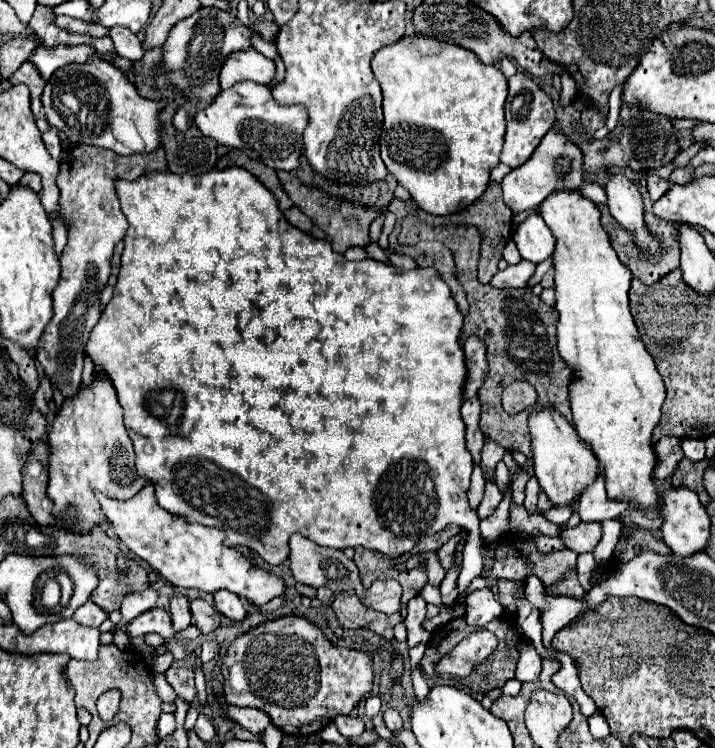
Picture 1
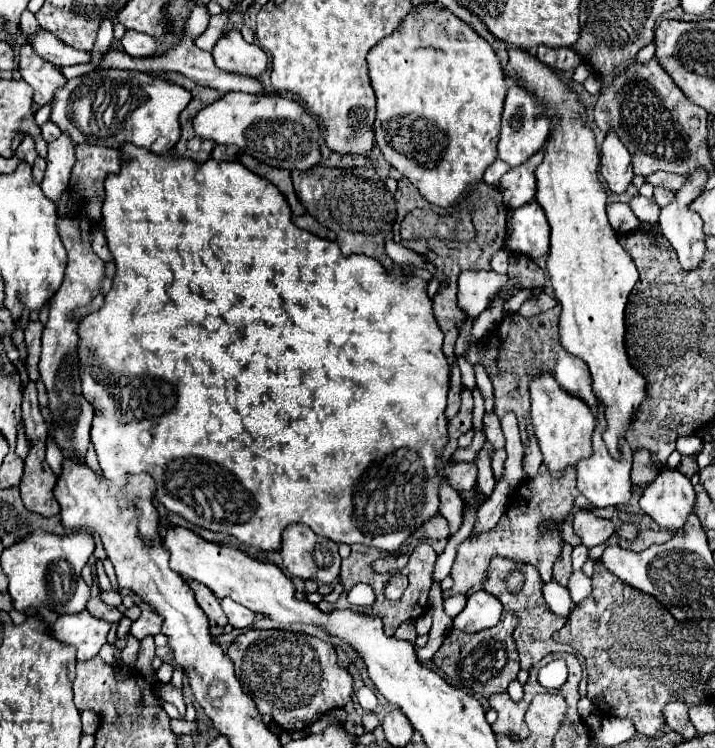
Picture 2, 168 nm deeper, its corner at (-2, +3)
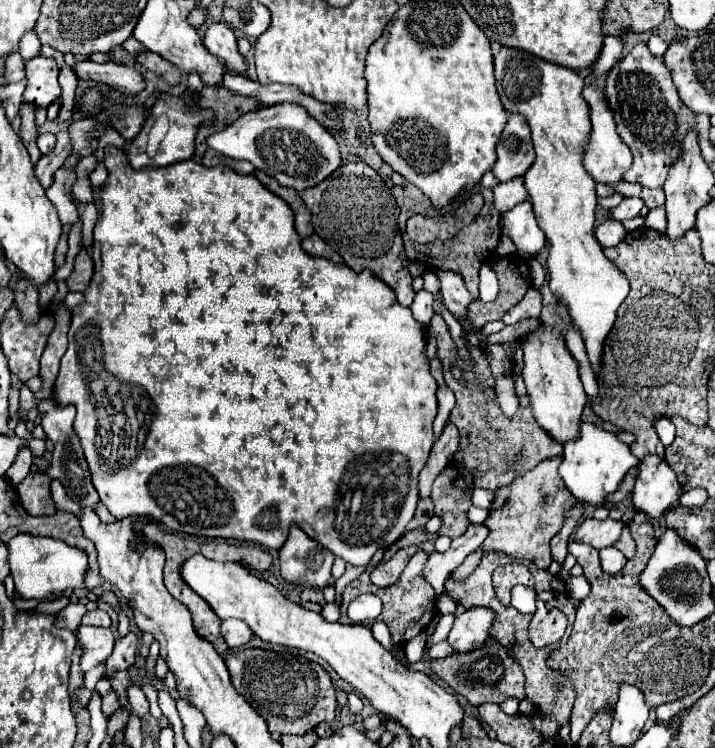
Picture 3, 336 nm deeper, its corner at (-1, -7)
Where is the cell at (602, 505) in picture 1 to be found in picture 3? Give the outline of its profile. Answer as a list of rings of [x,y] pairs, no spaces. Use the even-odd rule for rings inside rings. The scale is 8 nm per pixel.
[[[581,423],[579,439],[563,447],[563,463],[559,467],[559,475],[577,499],[593,507],[603,507],[607,503],[607,497],[613,495],[621,485],[627,471],[637,463],[639,459],[631,455],[629,445],[621,443],[613,433],[591,423]]]

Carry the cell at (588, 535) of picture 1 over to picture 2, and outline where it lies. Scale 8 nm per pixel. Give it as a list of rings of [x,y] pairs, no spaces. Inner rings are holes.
[[[584,509],[574,513],[574,523],[572,525],[574,525],[576,535],[582,537],[586,547],[606,543],[616,529],[616,525],[610,519],[602,519],[598,515],[594,515],[592,511],[584,511]]]

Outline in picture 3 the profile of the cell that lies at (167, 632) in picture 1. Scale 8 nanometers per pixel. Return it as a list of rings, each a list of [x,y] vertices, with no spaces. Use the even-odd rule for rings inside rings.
[[[129,631],[123,639],[115,641],[115,649],[109,655],[109,659],[107,659],[105,677],[109,677],[117,669],[127,669],[129,665],[133,665],[139,645],[141,645],[141,635],[137,631]]]

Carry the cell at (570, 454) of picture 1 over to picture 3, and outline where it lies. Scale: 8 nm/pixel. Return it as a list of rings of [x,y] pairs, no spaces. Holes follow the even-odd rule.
[[[545,325],[531,331],[523,343],[523,381],[531,399],[533,417],[539,423],[547,435],[565,445],[567,441],[573,441],[579,437],[581,427],[581,415],[587,403],[587,395],[583,391],[579,373],[577,373],[577,361],[567,351],[561,333],[553,331]]]

